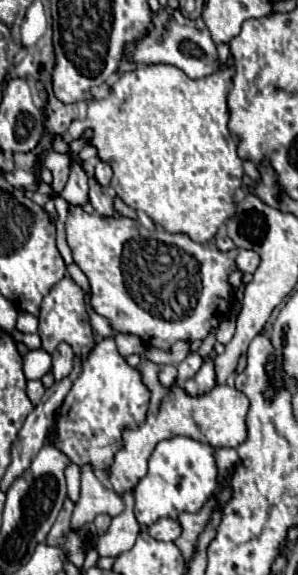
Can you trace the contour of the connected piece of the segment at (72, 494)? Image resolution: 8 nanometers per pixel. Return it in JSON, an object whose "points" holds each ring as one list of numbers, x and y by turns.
{"points":[[69,464,69,468,65,470,65,478,67,478,67,490,69,490,69,498,73,504,77,504,79,500,79,484,81,484,81,472,75,464]]}

